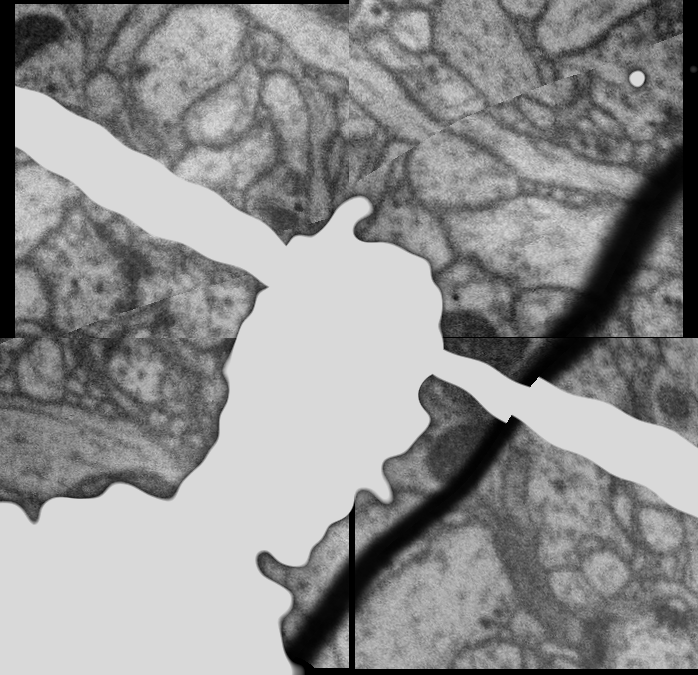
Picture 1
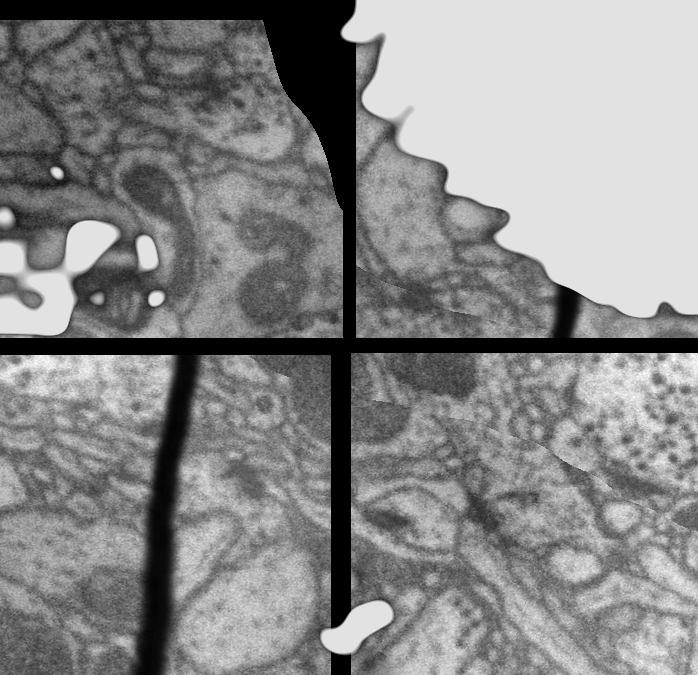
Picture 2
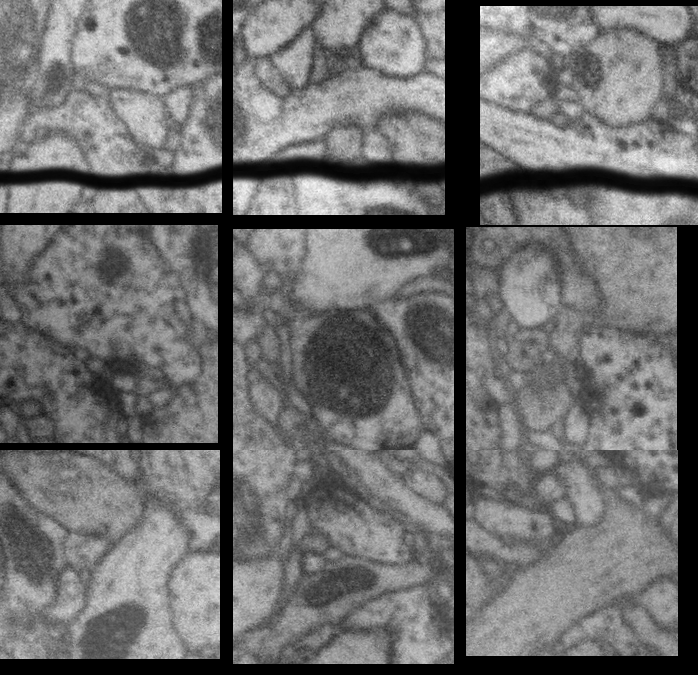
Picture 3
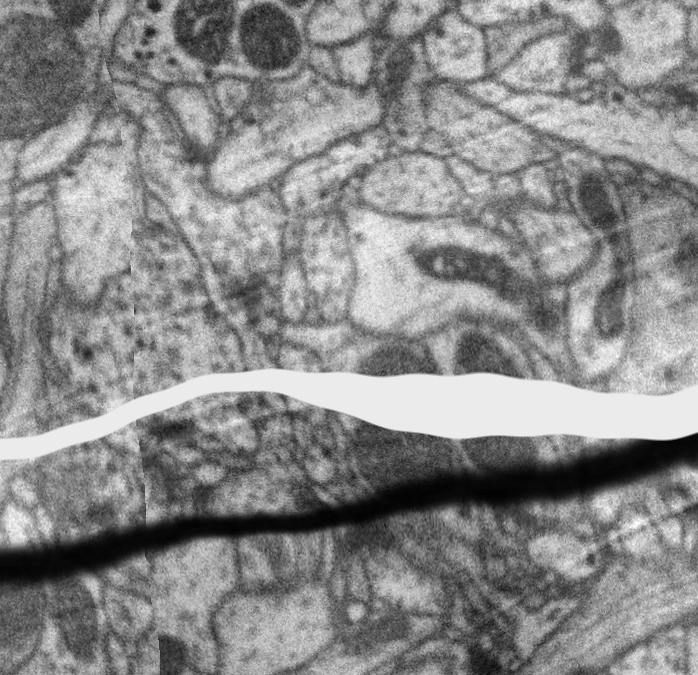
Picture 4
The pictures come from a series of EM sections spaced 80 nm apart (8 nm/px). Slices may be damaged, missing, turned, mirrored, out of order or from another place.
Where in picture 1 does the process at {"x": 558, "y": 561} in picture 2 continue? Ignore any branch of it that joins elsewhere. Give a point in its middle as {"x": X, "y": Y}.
{"x": 607, "y": 573}

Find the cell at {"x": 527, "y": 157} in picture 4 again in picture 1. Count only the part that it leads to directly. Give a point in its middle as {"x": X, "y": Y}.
{"x": 472, "y": 31}

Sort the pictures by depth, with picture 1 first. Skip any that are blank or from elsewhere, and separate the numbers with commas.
1, 2, 4, 3

